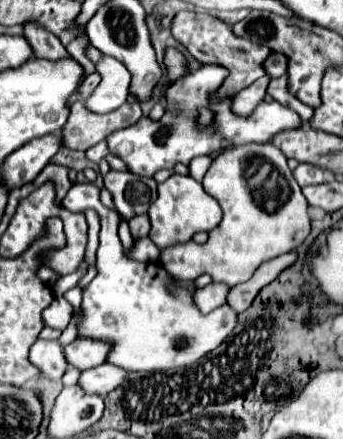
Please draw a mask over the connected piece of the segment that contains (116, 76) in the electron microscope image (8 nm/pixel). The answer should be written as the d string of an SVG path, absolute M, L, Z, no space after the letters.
M103 55L99 59L97 71L101 75L101 83L95 93L85 101L87 109L91 109L93 113L109 113L119 109L127 101L131 73L121 61L109 55Z

